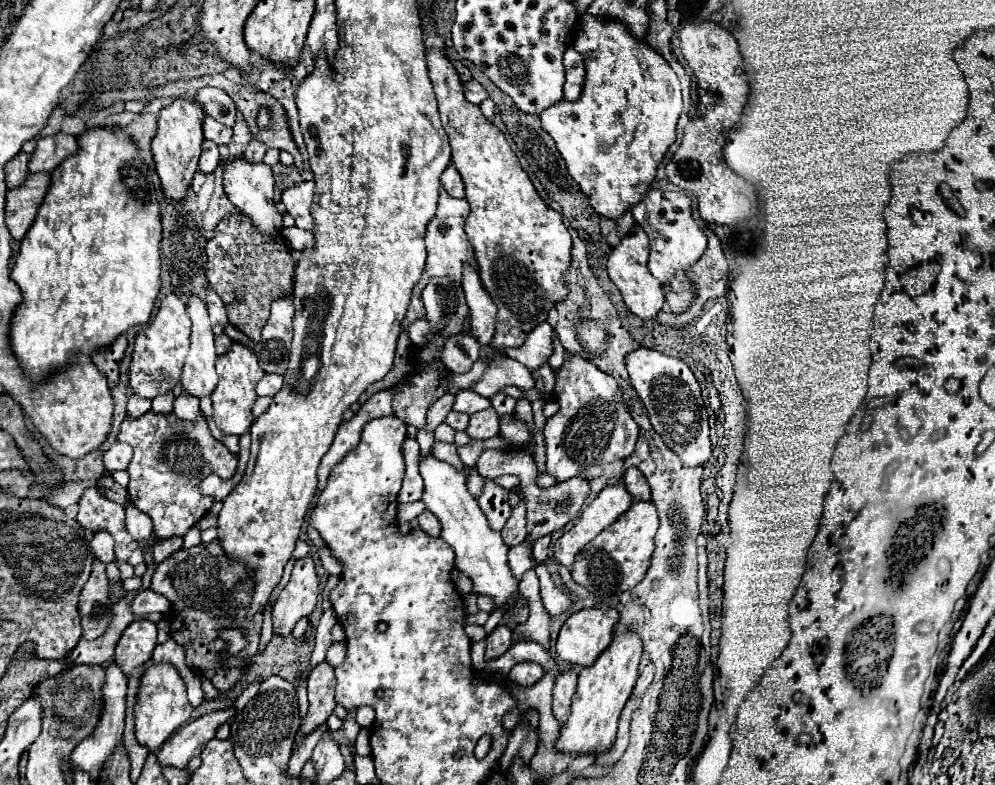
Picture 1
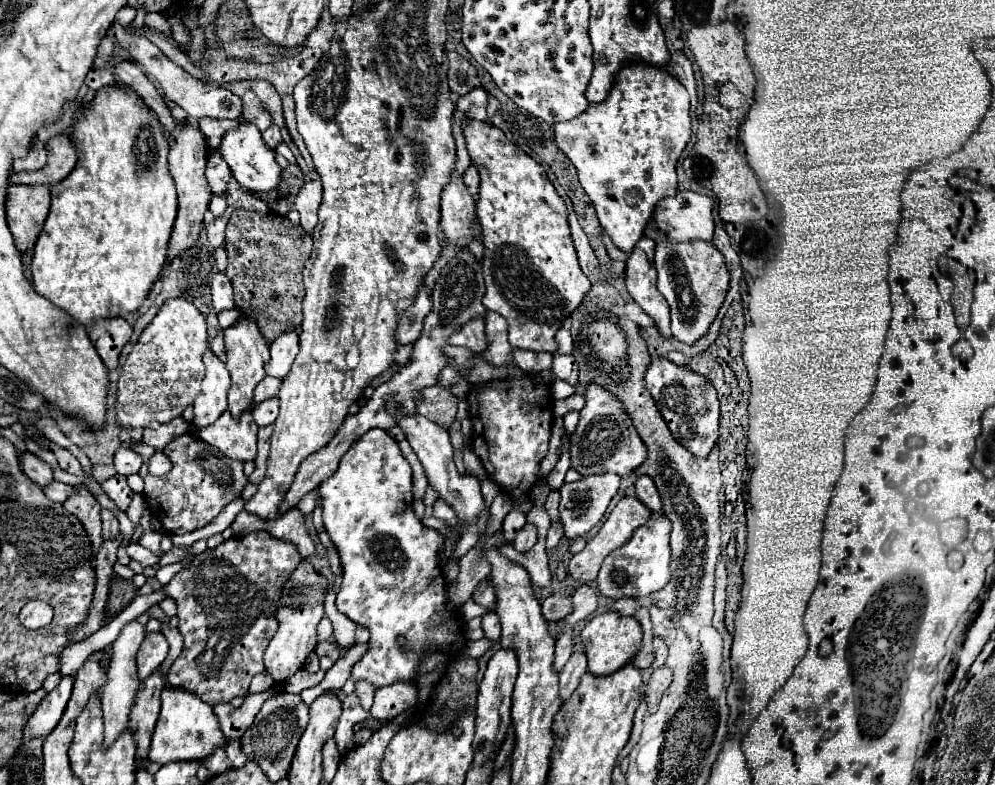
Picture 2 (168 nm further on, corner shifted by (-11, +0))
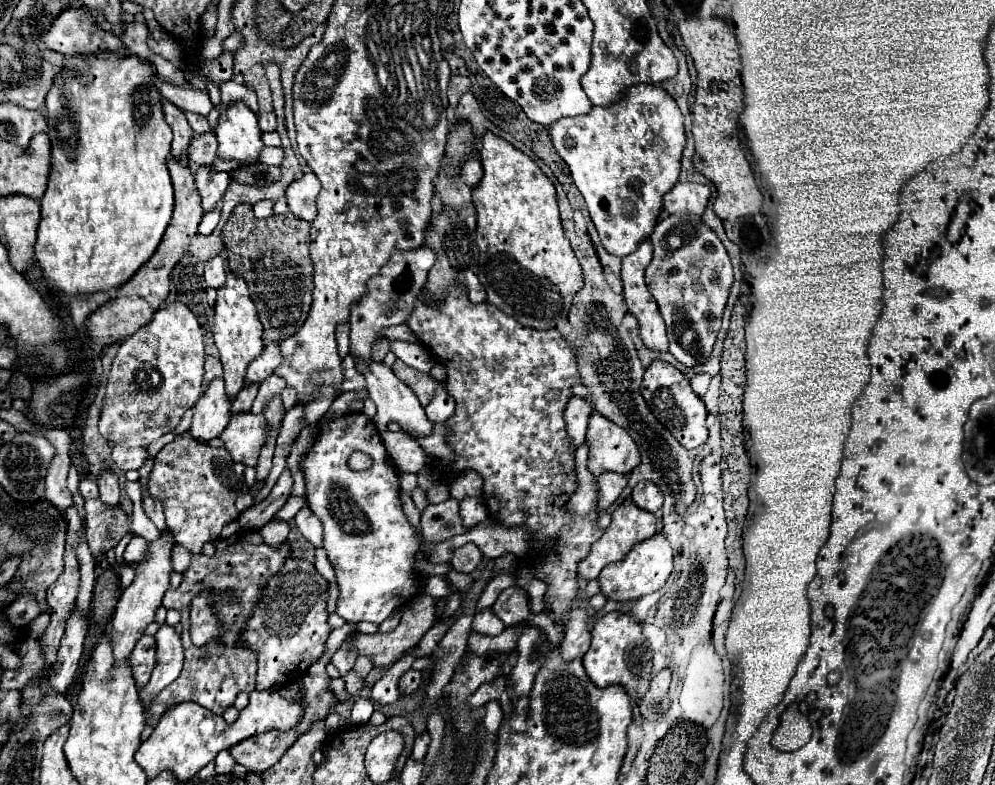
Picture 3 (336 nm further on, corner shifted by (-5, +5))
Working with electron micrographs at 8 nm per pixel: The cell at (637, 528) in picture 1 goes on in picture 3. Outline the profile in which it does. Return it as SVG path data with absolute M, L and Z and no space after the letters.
M657 533L655 537L641 541L639 545L635 545L629 555L613 565L607 565L601 575L599 575L599 583L601 583L601 593L613 601L631 601L631 599L639 599L643 595L649 595L653 591L659 591L667 577L673 571L673 557L671 557L671 547L669 541L665 539L663 533Z

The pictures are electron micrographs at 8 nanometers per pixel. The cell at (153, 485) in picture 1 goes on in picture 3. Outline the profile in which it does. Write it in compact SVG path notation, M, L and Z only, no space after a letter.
M189 433L159 451L149 475L149 491L163 503L167 527L189 553L203 553L203 545L217 541L221 529L239 517L235 501L249 491L243 471L245 467L235 463L227 449L199 445Z

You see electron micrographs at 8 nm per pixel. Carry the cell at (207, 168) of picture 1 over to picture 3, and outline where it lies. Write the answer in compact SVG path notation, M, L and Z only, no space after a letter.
M201 167L197 171L197 177L195 177L195 183L197 183L197 189L199 189L199 195L201 195L201 207L205 213L217 209L227 185L229 185L229 175L227 173L217 173L213 171L211 167Z

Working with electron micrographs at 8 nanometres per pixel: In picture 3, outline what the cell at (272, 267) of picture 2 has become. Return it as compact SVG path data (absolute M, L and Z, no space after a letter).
M237 205L227 225L223 227L223 241L229 253L229 269L243 277L263 323L263 343L277 343L301 329L311 309L313 291L313 263L309 257L309 229L311 225L297 219L291 211L257 219L251 205Z

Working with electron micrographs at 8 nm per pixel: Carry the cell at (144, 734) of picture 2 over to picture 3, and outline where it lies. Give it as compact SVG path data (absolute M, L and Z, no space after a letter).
M165 623L155 633L155 639L157 639L157 665L149 683L143 689L139 689L145 707L149 707L149 703L161 689L165 689L173 679L179 677L183 667L183 645L179 633Z

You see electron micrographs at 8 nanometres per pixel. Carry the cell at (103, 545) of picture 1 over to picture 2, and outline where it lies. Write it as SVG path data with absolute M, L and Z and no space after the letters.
M103 510L101 520L103 520L103 538L115 538L119 534L117 518L109 510Z

